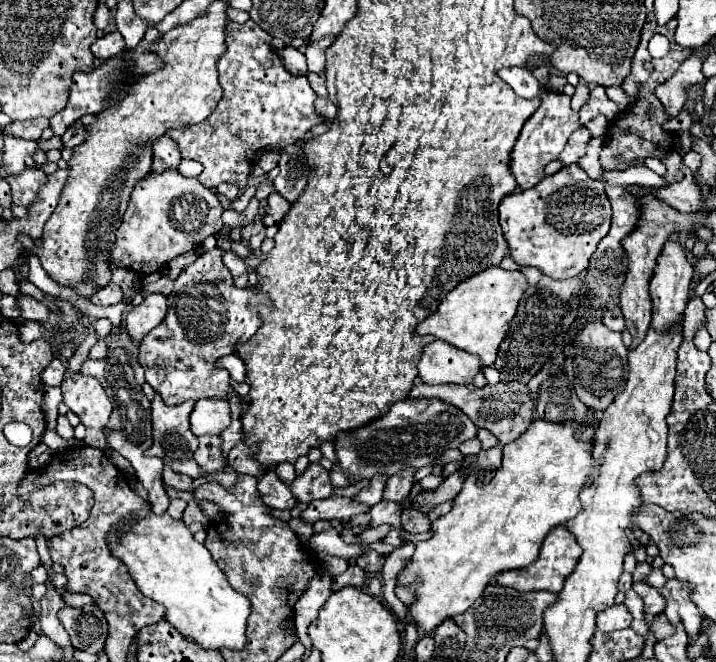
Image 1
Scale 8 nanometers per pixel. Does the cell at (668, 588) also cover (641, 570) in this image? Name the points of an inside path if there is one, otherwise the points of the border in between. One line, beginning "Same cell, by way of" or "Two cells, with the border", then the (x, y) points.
Two cells, with the border (651, 568), (651, 571), (645, 578), (645, 582), (655, 587), (664, 598), (666, 604), (664, 612)

